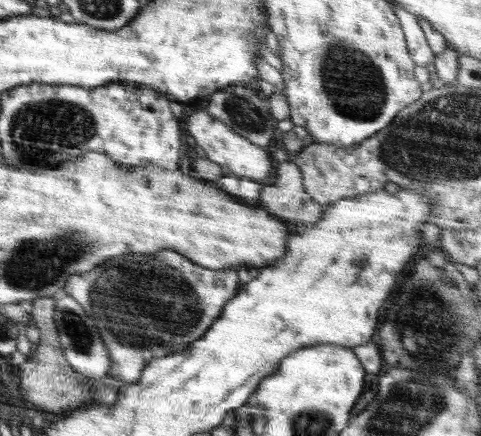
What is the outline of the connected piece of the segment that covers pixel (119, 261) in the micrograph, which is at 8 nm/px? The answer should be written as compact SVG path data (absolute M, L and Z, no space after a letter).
M164 249L154 254L132 253L110 258L90 272L71 277L62 294L76 299L98 327L102 341L110 351L112 366L108 376L130 384L140 378L148 362L182 352L191 342L206 334L212 323L220 318L224 305L238 294L241 286L234 269L207 269L174 250Z

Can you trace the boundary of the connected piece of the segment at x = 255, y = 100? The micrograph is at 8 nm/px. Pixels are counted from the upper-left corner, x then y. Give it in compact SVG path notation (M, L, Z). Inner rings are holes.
M246 85L228 86L226 90L218 90L211 94L206 112L220 122L226 123L236 134L242 135L249 142L260 147L270 145L274 136L277 120L272 116L270 101L256 87Z

